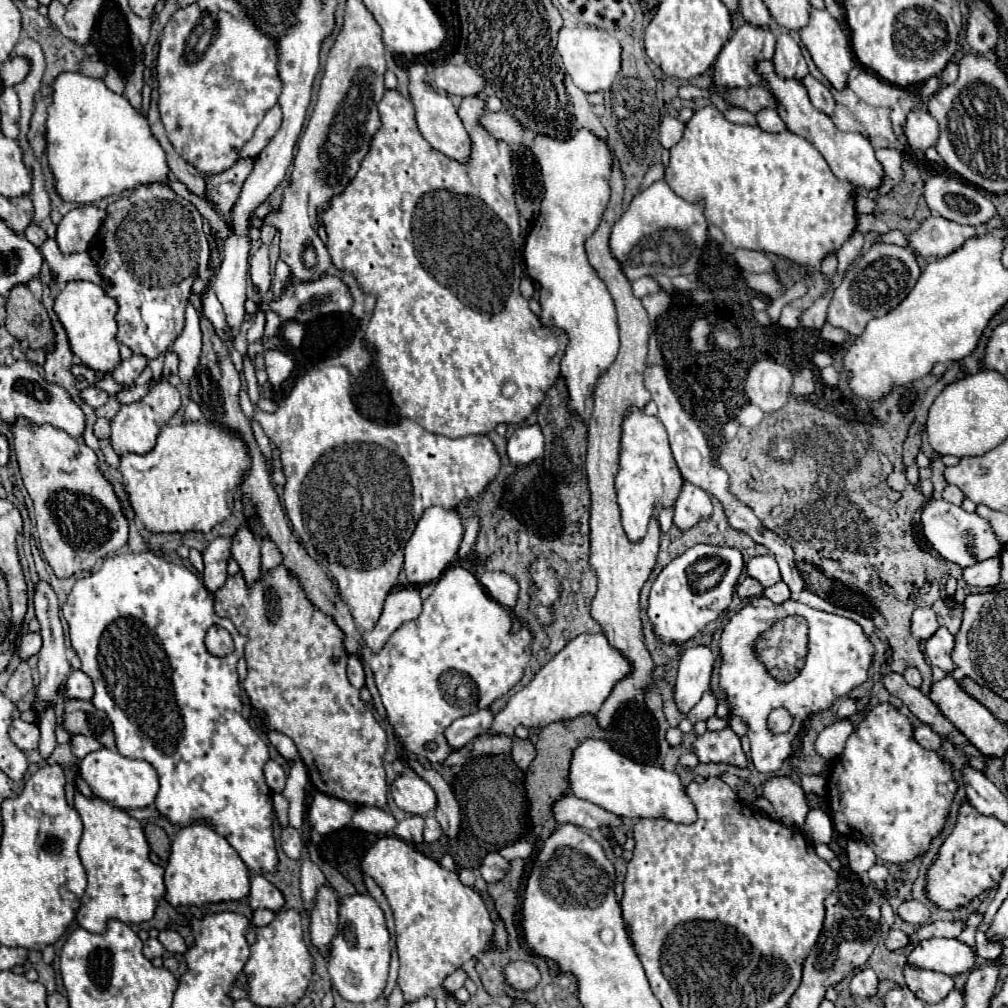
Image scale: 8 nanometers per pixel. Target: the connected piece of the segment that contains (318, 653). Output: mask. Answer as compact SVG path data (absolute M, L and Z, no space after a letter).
M283 564L269 572L261 572L259 580L251 586L243 580L241 572L227 576L225 586L215 592L215 612L223 618L229 618L239 634L247 638L245 662L249 676L245 678L243 688L249 696L249 702L253 708L267 714L271 730L287 734L295 742L313 786L319 792L343 798L355 806L381 806L387 810L387 782L383 770L387 734L377 724L367 704L359 698L359 690L349 684L343 632L335 620L331 620L331 616L325 612L319 612L319 608L315 608L307 596L303 596L299 580L295 580L295 576L291 576Z

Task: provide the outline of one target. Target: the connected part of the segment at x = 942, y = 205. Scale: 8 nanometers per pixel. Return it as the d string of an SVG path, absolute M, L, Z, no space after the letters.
M931 176L925 182L923 194L933 214L963 226L977 228L997 216L997 210L985 192L965 184L955 176Z

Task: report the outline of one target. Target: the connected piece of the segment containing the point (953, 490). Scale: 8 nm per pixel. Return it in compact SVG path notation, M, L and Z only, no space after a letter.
M947 484L947 488L943 490L943 498L947 500L947 502L951 502L951 504L961 504L963 502L963 498L965 498L965 494L957 488L957 486L953 486L953 484Z

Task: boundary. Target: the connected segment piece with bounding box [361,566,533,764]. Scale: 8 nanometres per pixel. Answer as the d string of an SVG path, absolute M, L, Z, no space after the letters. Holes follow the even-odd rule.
M449 566L435 584L433 594L423 602L423 612L419 618L395 630L379 652L371 652L371 648L363 646L361 658L373 672L381 702L387 712L387 722L391 724L397 742L411 756L427 764L435 764L443 762L451 752L445 730L457 718L487 708L493 700L501 698L521 682L525 666L531 658L531 638L533 632L527 626L521 626L519 632L513 632L513 618L509 608L495 602L483 590L473 572L465 570L463 566ZM429 740L437 742L439 748L435 752L425 750L425 742Z

